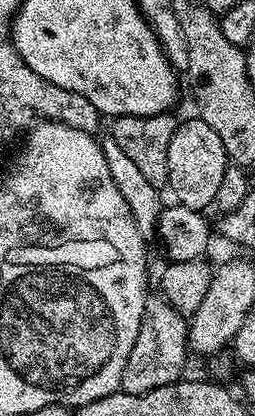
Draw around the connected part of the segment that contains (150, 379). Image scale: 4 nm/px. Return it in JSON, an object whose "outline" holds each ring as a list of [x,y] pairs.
{"outline":[[[148,298],[137,341],[133,341],[133,349],[129,349],[129,357],[125,361],[122,390],[144,395],[149,393],[149,389],[161,389],[161,385],[179,382],[184,374],[183,366],[187,363],[187,355],[189,356],[188,326],[188,320],[177,313],[177,309],[170,307],[166,299]]]}

